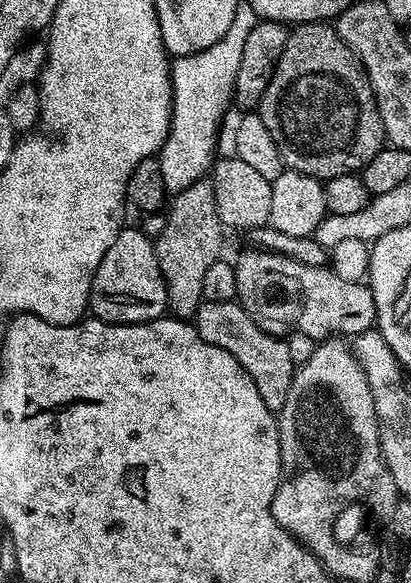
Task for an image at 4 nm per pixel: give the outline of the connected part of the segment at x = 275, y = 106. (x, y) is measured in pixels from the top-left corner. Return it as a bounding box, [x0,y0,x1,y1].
[259,22,387,180]

